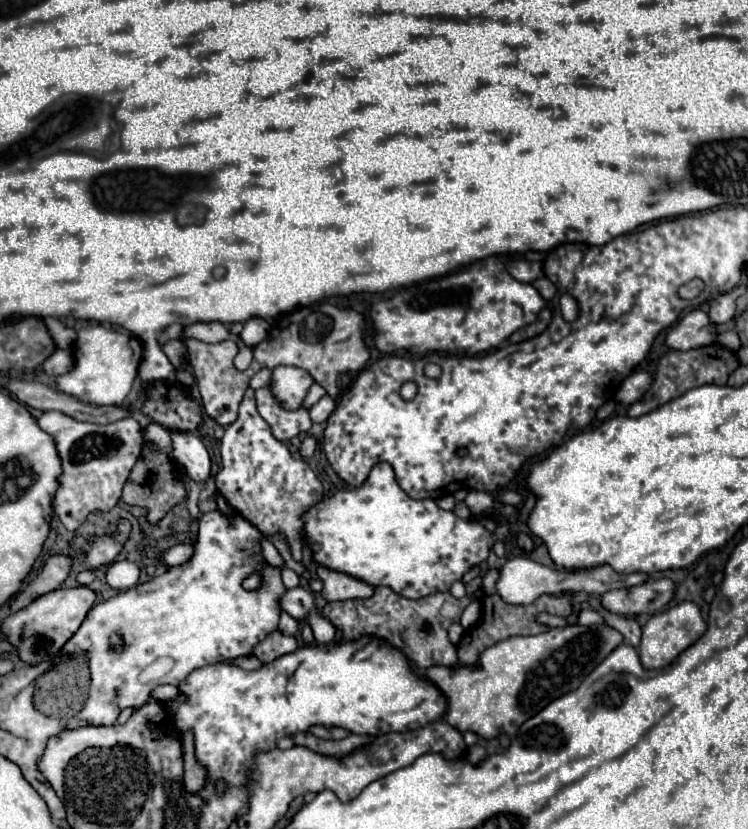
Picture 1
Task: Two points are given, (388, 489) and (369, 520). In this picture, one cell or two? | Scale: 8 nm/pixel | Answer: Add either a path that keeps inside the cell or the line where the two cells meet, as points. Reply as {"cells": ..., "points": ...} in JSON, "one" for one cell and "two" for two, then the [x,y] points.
{"cells":"one","points":[[381,505]]}

